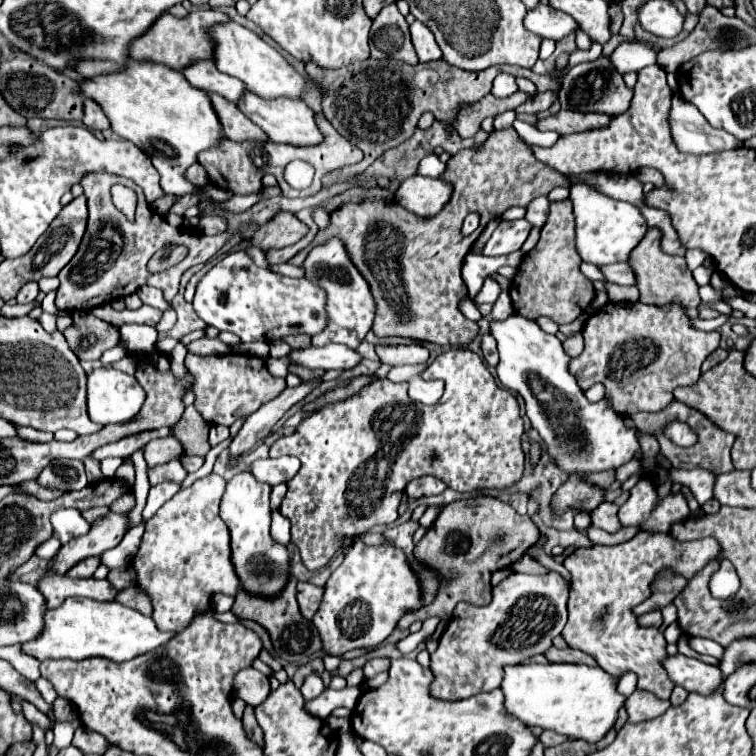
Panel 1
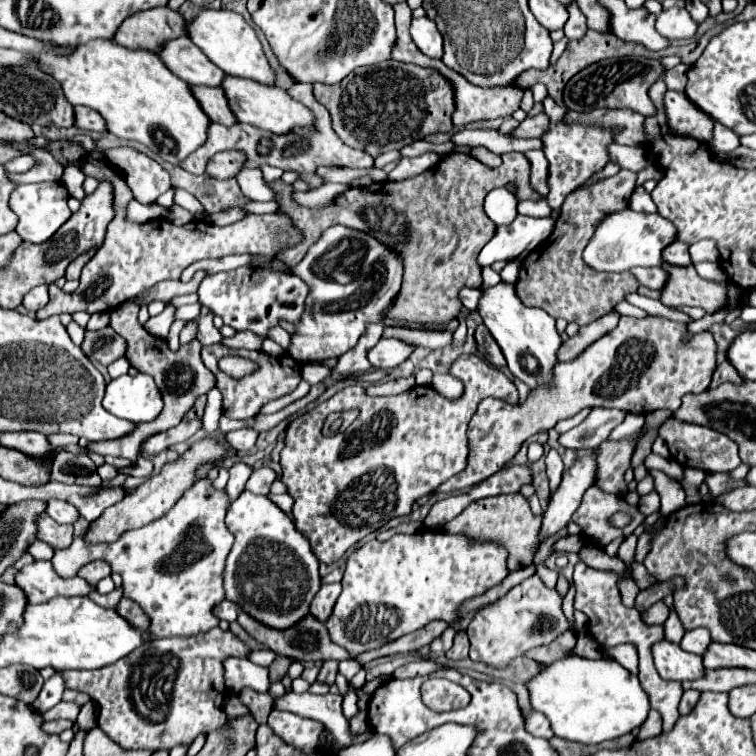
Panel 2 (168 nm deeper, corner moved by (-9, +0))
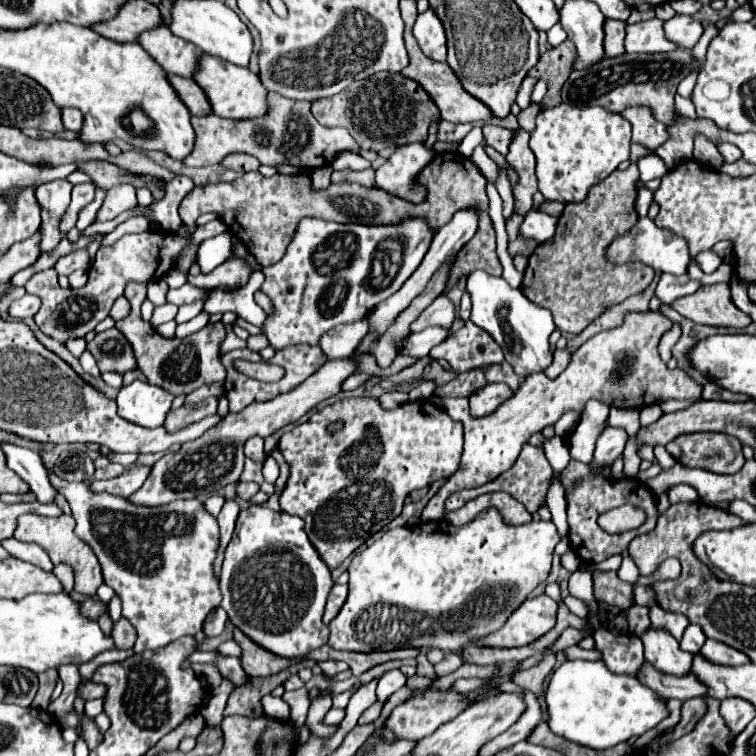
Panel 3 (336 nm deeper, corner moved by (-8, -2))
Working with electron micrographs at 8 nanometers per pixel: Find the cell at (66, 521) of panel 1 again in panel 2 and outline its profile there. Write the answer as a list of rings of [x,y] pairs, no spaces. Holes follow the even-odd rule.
[[[48,501],[48,509],[46,513],[56,521],[56,523],[66,523],[66,525],[74,525],[80,517],[78,509],[74,509],[74,505],[66,503],[66,501]]]

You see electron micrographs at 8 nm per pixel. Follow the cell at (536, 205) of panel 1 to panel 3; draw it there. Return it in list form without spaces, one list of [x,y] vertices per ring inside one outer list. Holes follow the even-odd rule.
[[[561,103],[553,109],[541,111],[537,115],[537,127],[531,133],[529,141],[529,147],[537,157],[539,191],[549,201],[577,203],[585,199],[589,187],[609,177],[621,161],[629,159],[629,143],[631,143],[631,123],[621,113],[611,113],[603,107],[575,107],[569,103]]]

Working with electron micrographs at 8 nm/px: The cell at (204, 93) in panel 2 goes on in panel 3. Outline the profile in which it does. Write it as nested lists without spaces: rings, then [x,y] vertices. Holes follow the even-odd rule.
[[[167,75],[169,85],[175,89],[179,99],[185,103],[185,107],[191,111],[191,115],[207,115],[211,111],[211,105],[201,91],[201,87],[187,77],[177,77],[177,75]]]

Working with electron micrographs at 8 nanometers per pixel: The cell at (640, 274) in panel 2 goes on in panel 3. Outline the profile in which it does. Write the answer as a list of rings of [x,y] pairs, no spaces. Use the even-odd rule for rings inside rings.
[[[661,275],[661,281],[657,285],[657,291],[655,295],[663,301],[663,303],[673,303],[675,299],[679,297],[685,297],[685,295],[691,295],[693,291],[697,291],[701,287],[701,281],[693,281],[689,279],[687,275],[683,277],[677,277],[677,275]]]

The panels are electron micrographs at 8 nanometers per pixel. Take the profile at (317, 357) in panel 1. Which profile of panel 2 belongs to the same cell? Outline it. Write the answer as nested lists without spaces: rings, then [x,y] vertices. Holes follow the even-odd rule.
[[[380,339],[378,345],[368,349],[368,361],[374,369],[394,369],[412,353],[410,345],[402,345],[398,339]]]

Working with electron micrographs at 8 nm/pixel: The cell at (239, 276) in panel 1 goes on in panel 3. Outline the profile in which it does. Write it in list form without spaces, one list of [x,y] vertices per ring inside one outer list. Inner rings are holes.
[[[185,283],[179,289],[169,289],[167,291],[167,303],[173,303],[173,305],[185,305],[185,303],[197,301],[201,297],[209,297],[209,291],[205,291],[201,287],[193,287],[189,283]]]

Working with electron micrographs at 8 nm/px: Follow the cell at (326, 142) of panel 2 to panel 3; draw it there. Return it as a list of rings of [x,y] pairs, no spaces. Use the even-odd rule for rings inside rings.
[[[277,93],[267,95],[267,113],[255,119],[221,119],[215,113],[203,117],[191,117],[191,125],[195,129],[195,147],[183,159],[185,165],[211,165],[221,163],[231,153],[247,153],[257,157],[263,165],[275,167],[277,163],[289,163],[295,167],[325,167],[331,163],[337,153],[353,151],[357,153],[357,143],[349,135],[347,129],[327,129],[317,123],[311,115],[309,101],[293,101]]]

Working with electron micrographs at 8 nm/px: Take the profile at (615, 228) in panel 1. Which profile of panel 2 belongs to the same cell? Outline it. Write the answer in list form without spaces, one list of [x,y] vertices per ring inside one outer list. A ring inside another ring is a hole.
[[[624,207],[618,213],[608,213],[596,225],[592,239],[584,249],[584,261],[598,271],[628,271],[632,267],[660,267],[662,249],[676,239],[676,229],[658,213],[638,213]]]

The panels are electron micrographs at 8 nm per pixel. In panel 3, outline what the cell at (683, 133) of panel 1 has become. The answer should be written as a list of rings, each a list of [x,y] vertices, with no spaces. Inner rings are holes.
[[[719,143],[717,147],[719,147],[719,153],[723,155],[725,163],[735,163],[737,159],[741,159],[741,157],[743,157],[737,145],[731,145],[731,143]]]

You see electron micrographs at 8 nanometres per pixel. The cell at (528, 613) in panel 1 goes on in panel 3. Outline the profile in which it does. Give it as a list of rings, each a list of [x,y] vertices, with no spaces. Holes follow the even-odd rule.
[[[539,595],[533,599],[527,599],[505,623],[497,635],[489,635],[477,645],[489,645],[489,647],[521,647],[529,645],[547,631],[555,627],[557,621],[557,603],[547,597]]]

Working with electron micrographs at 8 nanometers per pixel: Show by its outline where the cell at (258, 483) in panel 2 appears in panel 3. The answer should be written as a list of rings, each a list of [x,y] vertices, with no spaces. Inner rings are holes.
[[[239,481],[239,485],[237,485],[237,497],[239,499],[249,499],[249,497],[253,497],[255,493],[259,491],[259,485],[257,483],[245,483],[245,481]]]

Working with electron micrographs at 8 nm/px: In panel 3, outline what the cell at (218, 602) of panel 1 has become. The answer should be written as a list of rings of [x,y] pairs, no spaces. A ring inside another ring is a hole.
[[[221,607],[213,609],[213,611],[209,613],[209,617],[205,619],[205,625],[203,625],[205,637],[217,637],[217,635],[221,635],[223,629],[225,629],[225,621],[227,621],[225,611],[223,611]]]

